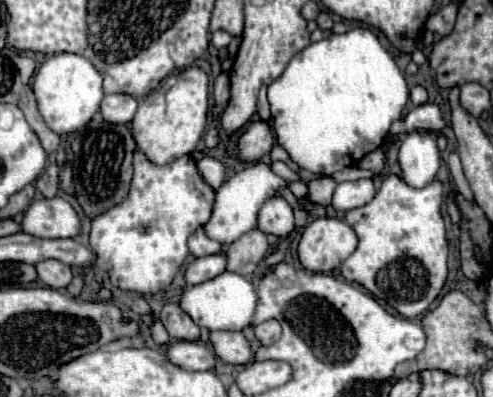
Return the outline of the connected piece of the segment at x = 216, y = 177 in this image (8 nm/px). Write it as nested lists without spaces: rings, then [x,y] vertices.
[[[209,155],[197,159],[197,169],[199,169],[203,181],[205,181],[211,189],[219,189],[219,185],[221,185],[223,179],[225,179],[225,173],[227,173],[225,163],[219,161],[219,159],[215,159],[215,157],[209,157]]]

